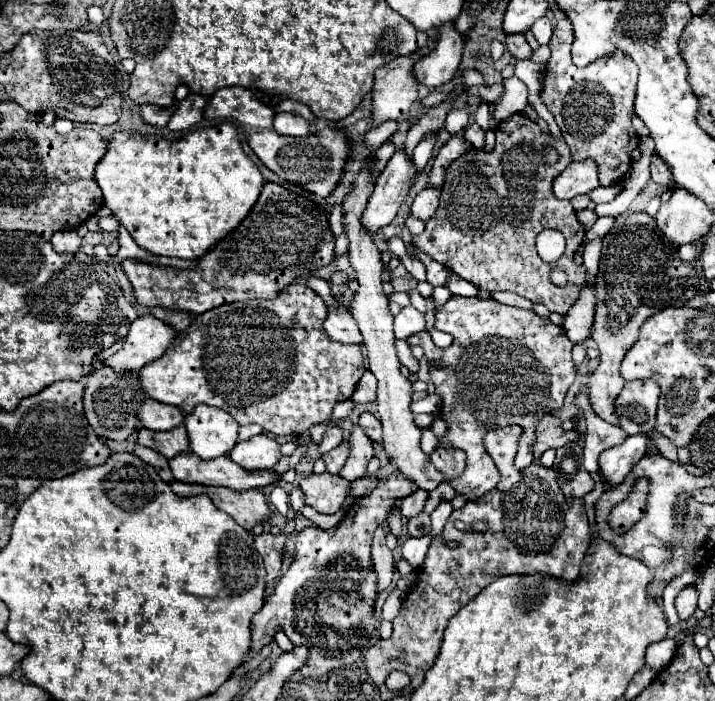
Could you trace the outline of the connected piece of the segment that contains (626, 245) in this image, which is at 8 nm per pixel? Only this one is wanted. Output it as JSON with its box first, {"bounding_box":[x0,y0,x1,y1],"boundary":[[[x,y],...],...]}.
{"bounding_box":[589,212,697,426],"boundary":[[[645,212],[619,218],[603,242],[607,242],[607,258],[601,258],[599,264],[599,276],[595,284],[597,304],[591,326],[591,338],[601,350],[601,360],[597,370],[589,376],[589,388],[595,414],[613,426],[619,426],[615,398],[625,384],[623,376],[619,374],[623,356],[637,342],[639,328],[647,318],[669,306],[683,306],[687,300],[697,296],[697,276],[689,262],[677,258],[675,246],[671,246],[671,242],[659,234],[653,218]]]}

